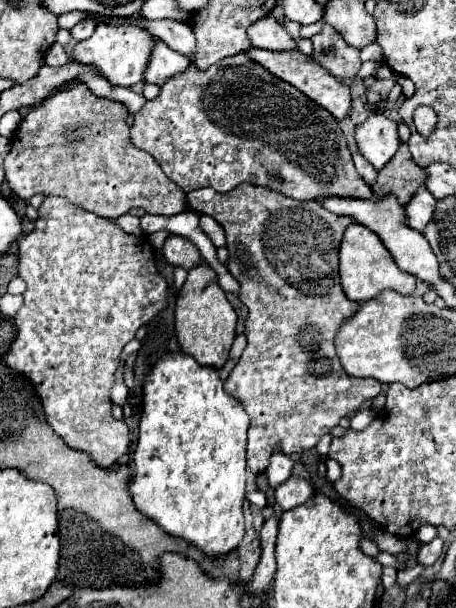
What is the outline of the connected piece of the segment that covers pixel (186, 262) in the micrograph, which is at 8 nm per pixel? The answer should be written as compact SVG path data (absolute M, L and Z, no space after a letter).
M171 235L165 245L163 245L163 255L167 259L169 265L173 267L183 267L183 269L191 269L195 265L201 263L201 255L197 251L197 247L185 239L185 237L179 237L179 235Z

